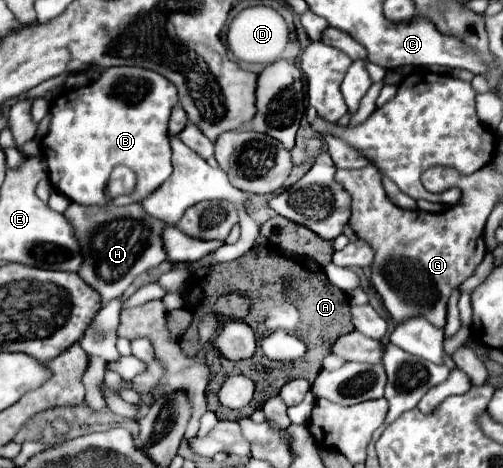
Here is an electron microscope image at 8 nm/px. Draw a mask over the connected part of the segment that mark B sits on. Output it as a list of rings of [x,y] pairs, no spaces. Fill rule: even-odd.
[[[132,65],[108,67],[92,85],[72,93],[62,91],[52,101],[52,123],[42,141],[48,179],[54,189],[80,205],[108,201],[130,205],[144,199],[172,173],[168,115],[176,103],[178,89],[174,83],[156,71]],[[116,165],[130,167],[136,175],[136,185],[130,195],[108,199],[104,187]]]

